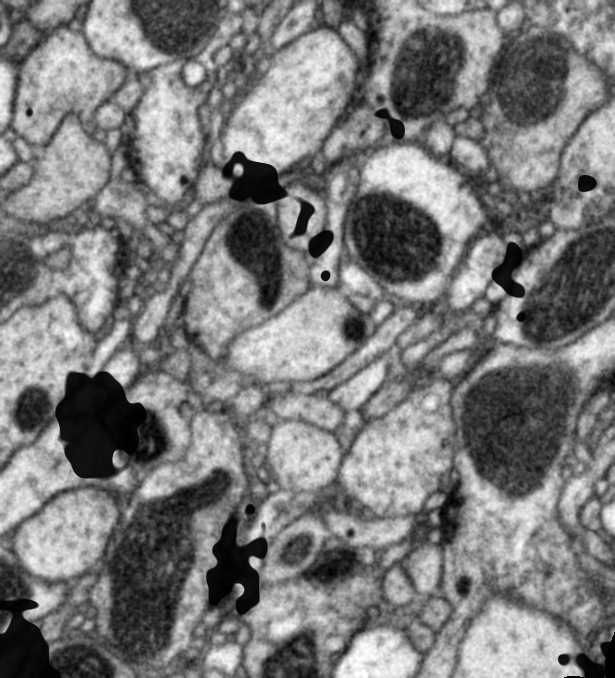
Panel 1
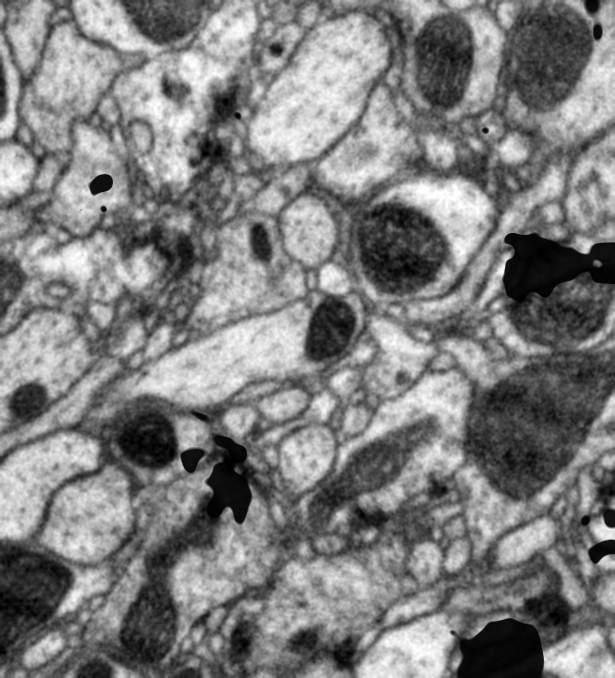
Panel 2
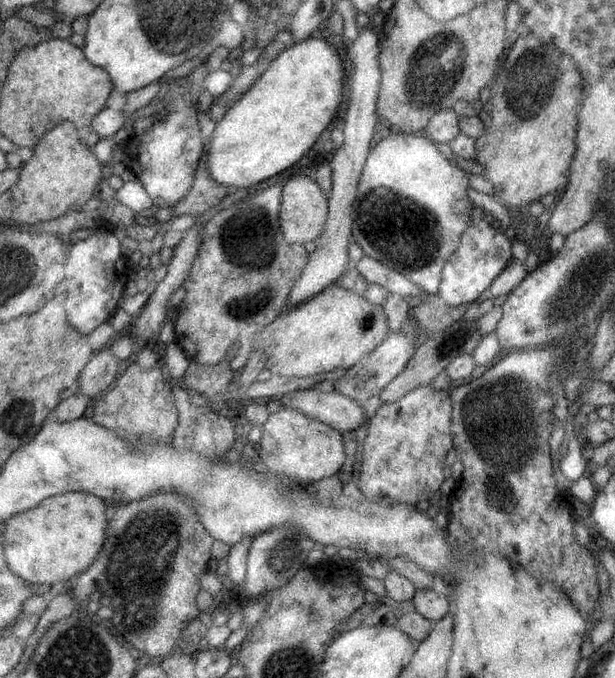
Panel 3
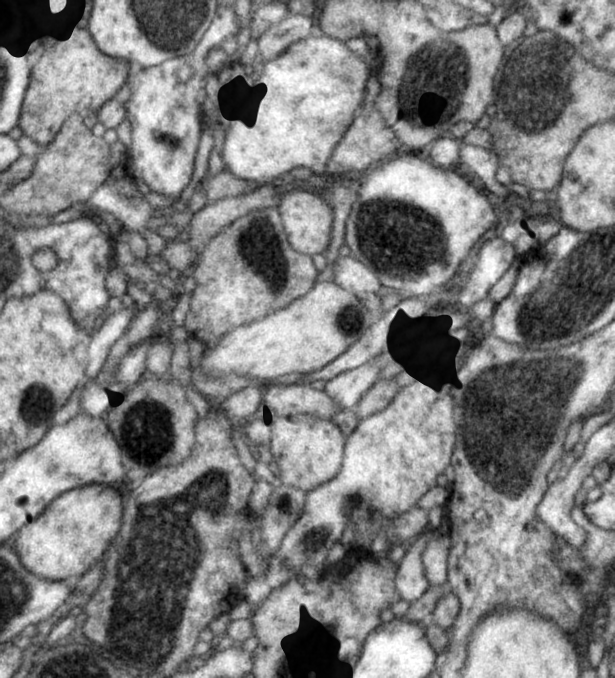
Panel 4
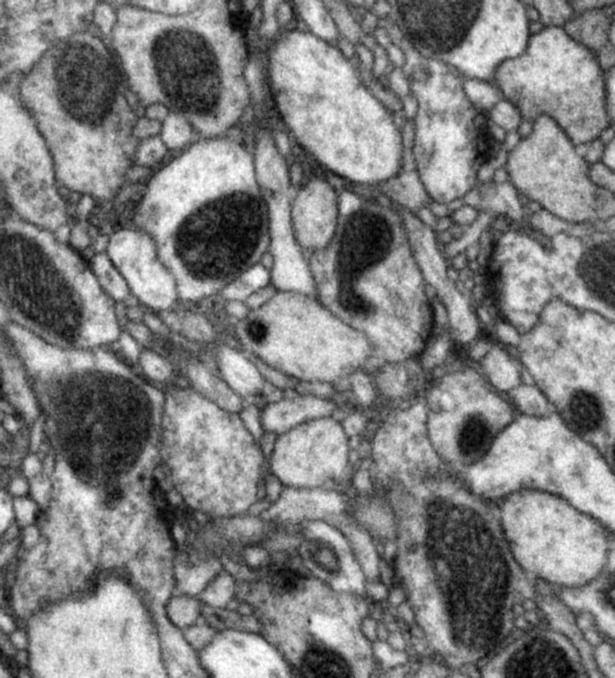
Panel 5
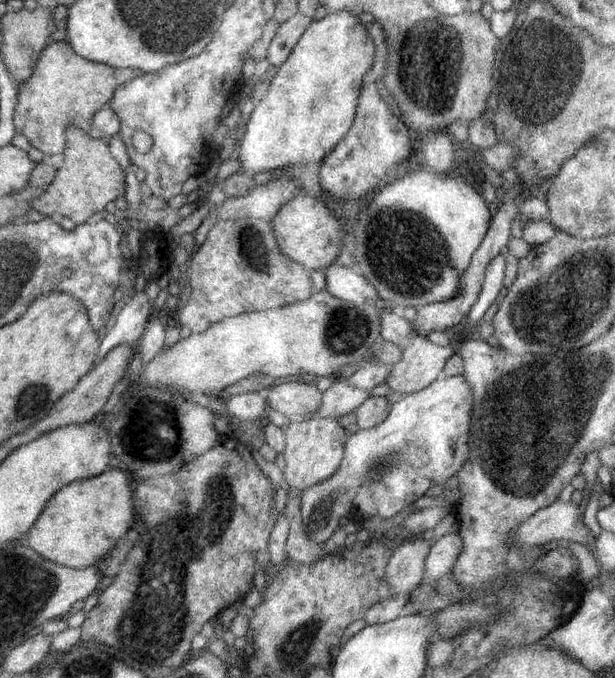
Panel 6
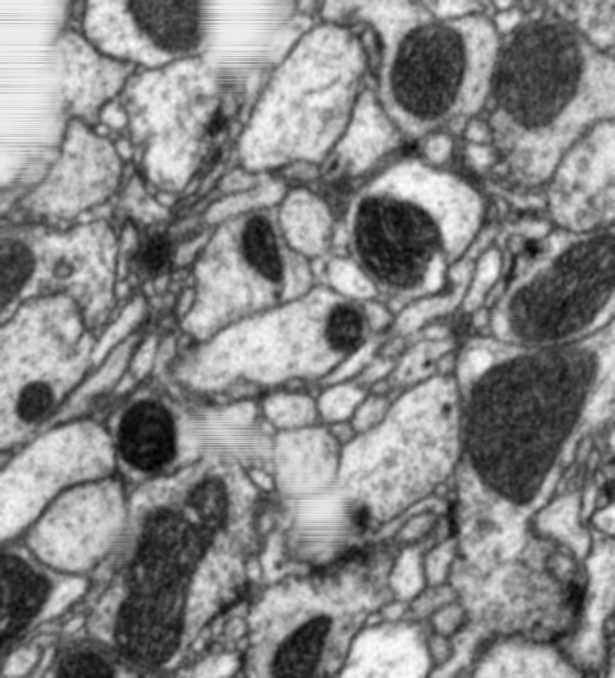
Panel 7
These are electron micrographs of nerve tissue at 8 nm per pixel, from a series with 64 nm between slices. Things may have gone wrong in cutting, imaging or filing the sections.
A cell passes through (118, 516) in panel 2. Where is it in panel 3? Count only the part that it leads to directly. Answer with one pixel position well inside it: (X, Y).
(45, 545)

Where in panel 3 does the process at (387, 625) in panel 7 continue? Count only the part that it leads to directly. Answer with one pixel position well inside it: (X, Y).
(360, 666)

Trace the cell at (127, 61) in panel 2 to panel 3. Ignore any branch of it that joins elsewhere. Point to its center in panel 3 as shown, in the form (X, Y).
(48, 85)

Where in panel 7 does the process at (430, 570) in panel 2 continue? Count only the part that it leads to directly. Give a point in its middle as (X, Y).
(407, 579)

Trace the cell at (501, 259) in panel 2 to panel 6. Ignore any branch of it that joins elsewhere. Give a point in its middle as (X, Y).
(492, 283)

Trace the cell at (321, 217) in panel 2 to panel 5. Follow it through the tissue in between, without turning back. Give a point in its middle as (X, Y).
(315, 208)

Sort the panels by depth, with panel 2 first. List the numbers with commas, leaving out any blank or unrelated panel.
2, 6, 7, 4, 1, 5, 3

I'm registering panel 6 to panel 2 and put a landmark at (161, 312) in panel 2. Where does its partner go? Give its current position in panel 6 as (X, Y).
(158, 303)

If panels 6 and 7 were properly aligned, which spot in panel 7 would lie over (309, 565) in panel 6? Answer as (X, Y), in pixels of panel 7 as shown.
(313, 568)

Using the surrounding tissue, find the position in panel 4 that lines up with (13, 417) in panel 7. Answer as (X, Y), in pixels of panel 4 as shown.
(17, 417)

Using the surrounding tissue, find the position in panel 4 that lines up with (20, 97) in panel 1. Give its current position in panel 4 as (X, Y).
(26, 95)

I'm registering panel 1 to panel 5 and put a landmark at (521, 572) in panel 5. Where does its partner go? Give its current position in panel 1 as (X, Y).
(93, 572)

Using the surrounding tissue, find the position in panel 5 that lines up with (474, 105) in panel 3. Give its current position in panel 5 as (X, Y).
(145, 105)

